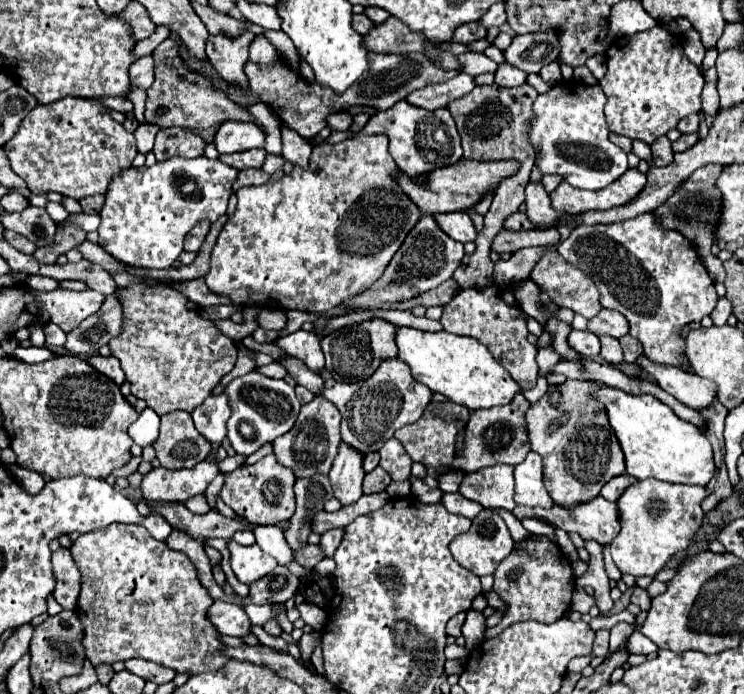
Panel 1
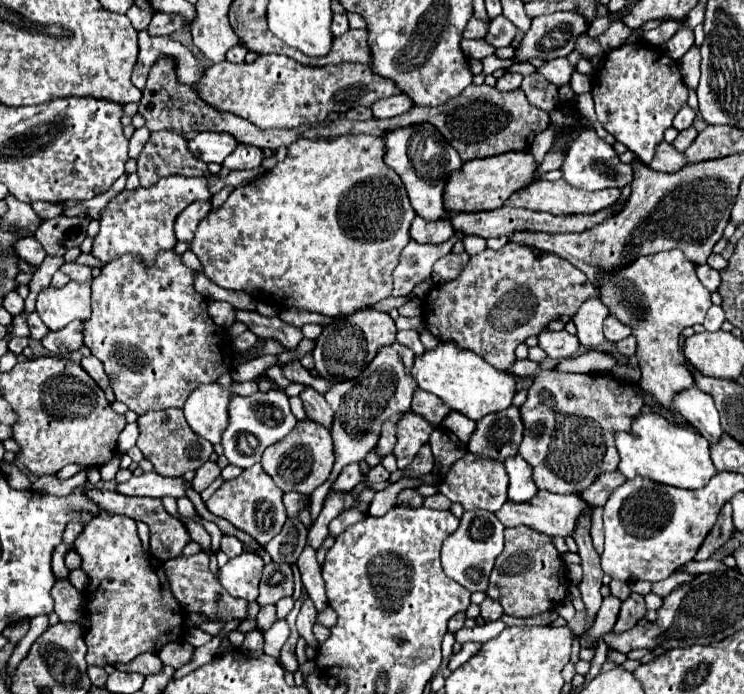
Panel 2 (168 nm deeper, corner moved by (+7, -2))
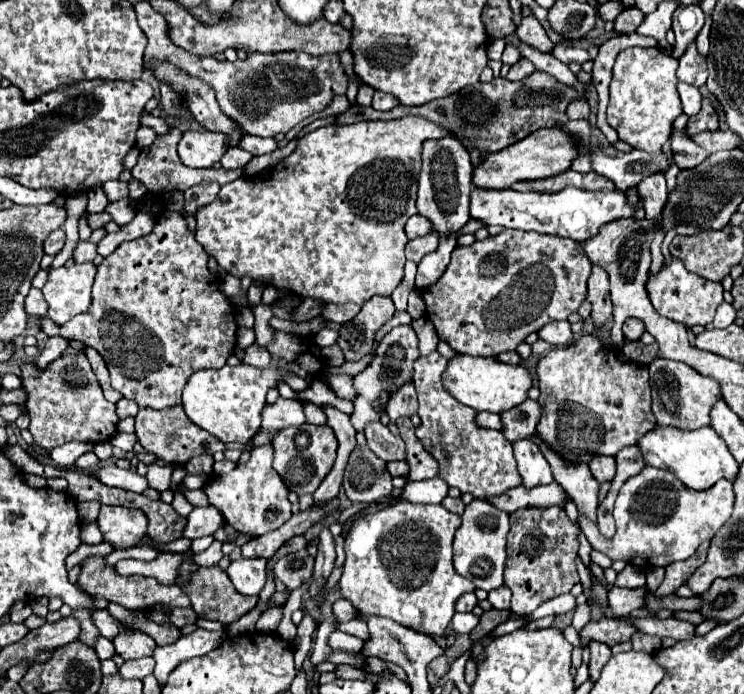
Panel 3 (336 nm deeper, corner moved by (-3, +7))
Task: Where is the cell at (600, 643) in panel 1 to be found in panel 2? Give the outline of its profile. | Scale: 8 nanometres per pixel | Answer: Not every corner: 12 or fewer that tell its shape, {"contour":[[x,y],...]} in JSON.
{"contour":[[603,598],[591,628],[579,638],[581,648],[593,646],[613,630],[621,600]]}

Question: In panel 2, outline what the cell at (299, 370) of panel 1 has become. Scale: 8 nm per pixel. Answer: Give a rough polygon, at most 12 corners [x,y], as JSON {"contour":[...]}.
{"contour":[[305,386],[299,394],[311,420],[333,422],[333,412],[323,394]]}

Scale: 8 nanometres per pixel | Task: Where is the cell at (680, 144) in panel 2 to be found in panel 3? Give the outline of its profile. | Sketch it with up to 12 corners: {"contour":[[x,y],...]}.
{"contour":[[709,99],[701,111],[689,117],[687,135],[719,131],[719,119]]}

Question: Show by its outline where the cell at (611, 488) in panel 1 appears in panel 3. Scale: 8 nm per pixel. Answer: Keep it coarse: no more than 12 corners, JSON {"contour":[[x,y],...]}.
{"contour":[[613,457],[591,459],[589,469],[599,483],[615,477]]}

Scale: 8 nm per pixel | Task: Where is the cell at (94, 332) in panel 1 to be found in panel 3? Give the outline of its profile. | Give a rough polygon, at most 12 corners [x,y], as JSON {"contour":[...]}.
{"contour":[[51,337],[33,365],[43,371],[53,359],[61,357],[67,341]]}

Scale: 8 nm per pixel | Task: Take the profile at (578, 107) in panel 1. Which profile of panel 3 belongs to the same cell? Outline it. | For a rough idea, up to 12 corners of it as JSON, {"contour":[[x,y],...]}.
{"contour":[[613,145],[589,153],[593,169],[617,189],[667,173],[673,159]]}

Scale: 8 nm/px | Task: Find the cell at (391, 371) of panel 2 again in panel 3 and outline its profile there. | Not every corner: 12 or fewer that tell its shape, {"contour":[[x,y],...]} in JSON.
{"contour":[[411,325],[391,329],[355,375],[351,423],[379,421],[371,403],[411,379],[419,359]]}

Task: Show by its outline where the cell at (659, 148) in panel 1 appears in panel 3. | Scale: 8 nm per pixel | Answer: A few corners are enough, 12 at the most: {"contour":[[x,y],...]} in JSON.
{"contour":[[685,131],[671,137],[679,169],[693,169],[709,151],[691,143]]}

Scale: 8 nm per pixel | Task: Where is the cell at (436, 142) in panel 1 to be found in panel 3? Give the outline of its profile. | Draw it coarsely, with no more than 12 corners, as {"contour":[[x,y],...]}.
{"contour":[[455,137],[423,155],[419,215],[439,247],[417,263],[417,287],[439,281],[469,221],[471,157]]}

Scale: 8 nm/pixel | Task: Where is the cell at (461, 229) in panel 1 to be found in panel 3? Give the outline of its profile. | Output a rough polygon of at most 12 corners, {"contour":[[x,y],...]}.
{"contour":[[411,215],[405,223],[407,239],[423,237],[431,225],[421,215]]}

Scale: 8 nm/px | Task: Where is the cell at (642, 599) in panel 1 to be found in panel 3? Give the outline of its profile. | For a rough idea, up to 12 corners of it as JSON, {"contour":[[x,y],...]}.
{"contour":[[627,565],[615,587],[643,587],[645,571]]}

